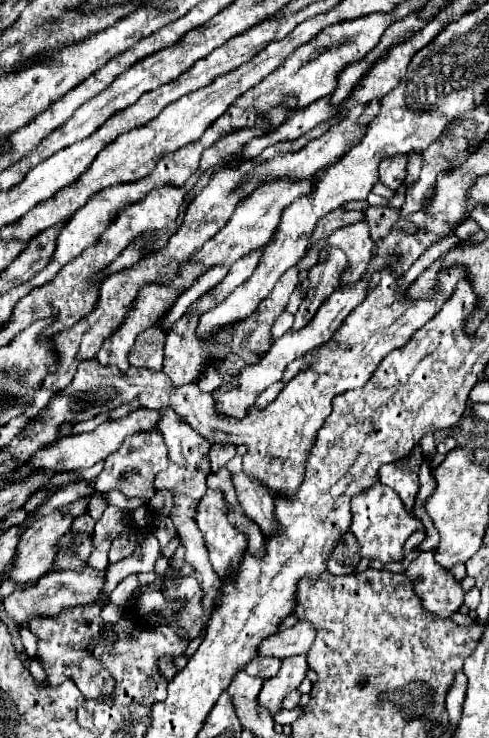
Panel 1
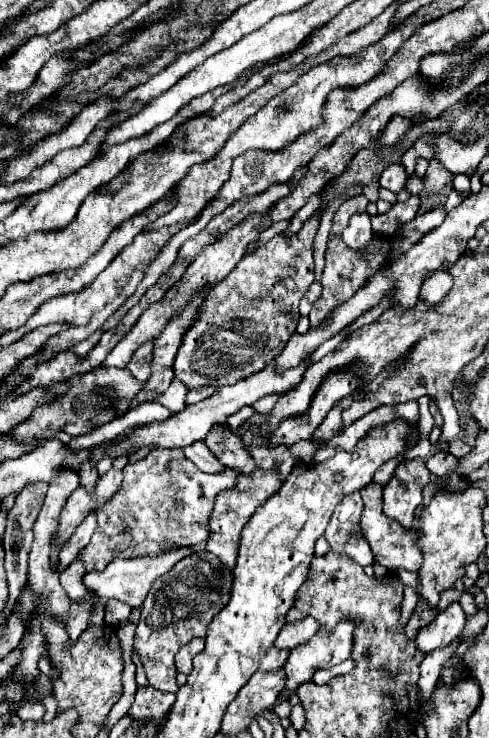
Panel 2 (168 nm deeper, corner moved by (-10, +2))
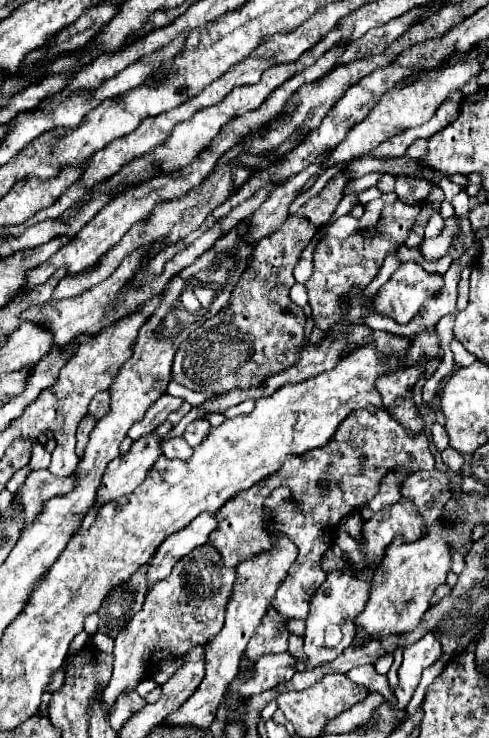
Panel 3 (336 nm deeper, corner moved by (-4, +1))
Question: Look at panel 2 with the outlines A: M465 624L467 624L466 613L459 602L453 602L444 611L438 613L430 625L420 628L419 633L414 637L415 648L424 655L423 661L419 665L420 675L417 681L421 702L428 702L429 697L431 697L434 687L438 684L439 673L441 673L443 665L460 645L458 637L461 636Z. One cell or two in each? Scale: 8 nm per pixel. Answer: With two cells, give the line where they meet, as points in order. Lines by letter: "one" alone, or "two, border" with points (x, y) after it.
A: two, border (457, 640), (445, 647), (436, 648), (424, 656)

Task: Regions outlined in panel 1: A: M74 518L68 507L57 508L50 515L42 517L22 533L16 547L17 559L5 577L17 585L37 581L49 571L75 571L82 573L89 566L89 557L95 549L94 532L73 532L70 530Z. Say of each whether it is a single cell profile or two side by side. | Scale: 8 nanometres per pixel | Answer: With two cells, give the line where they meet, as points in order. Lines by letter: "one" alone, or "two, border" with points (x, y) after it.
A: two, border (70, 530), (67, 530), (54, 545), (53, 560), (49, 570)

